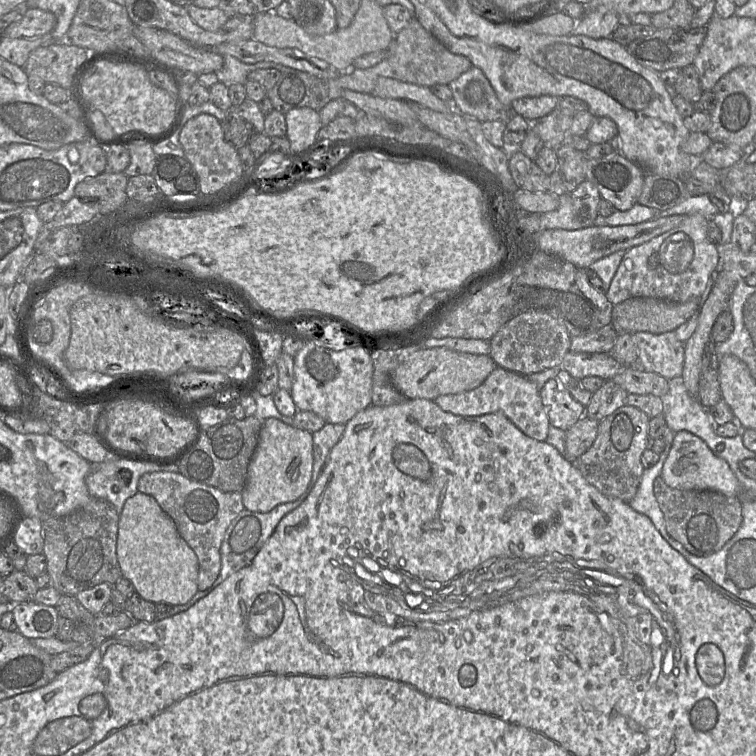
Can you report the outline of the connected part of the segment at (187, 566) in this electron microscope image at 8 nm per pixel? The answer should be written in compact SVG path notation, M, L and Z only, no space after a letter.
M137 492L123 506L118 523L117 559L122 576L131 581L135 592L147 601L185 604L199 590L197 556L180 536L171 517L148 494Z

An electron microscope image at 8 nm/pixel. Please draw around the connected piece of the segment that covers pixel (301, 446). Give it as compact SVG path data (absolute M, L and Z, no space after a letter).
M267 418L262 423L258 443L250 460L242 502L247 510L269 512L276 506L297 500L310 484L313 469L313 438L306 430Z

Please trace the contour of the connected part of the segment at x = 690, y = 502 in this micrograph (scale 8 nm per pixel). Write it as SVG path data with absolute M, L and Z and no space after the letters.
M661 476L654 480L653 492L663 513L667 533L695 556L718 552L732 539L742 523L742 504L734 496L714 490L672 488Z

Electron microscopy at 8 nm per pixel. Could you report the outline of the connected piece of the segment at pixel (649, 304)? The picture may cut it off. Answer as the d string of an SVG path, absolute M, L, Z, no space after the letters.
M630 298L613 306L611 325L617 334L675 331L701 307L700 299L675 303L655 298Z

